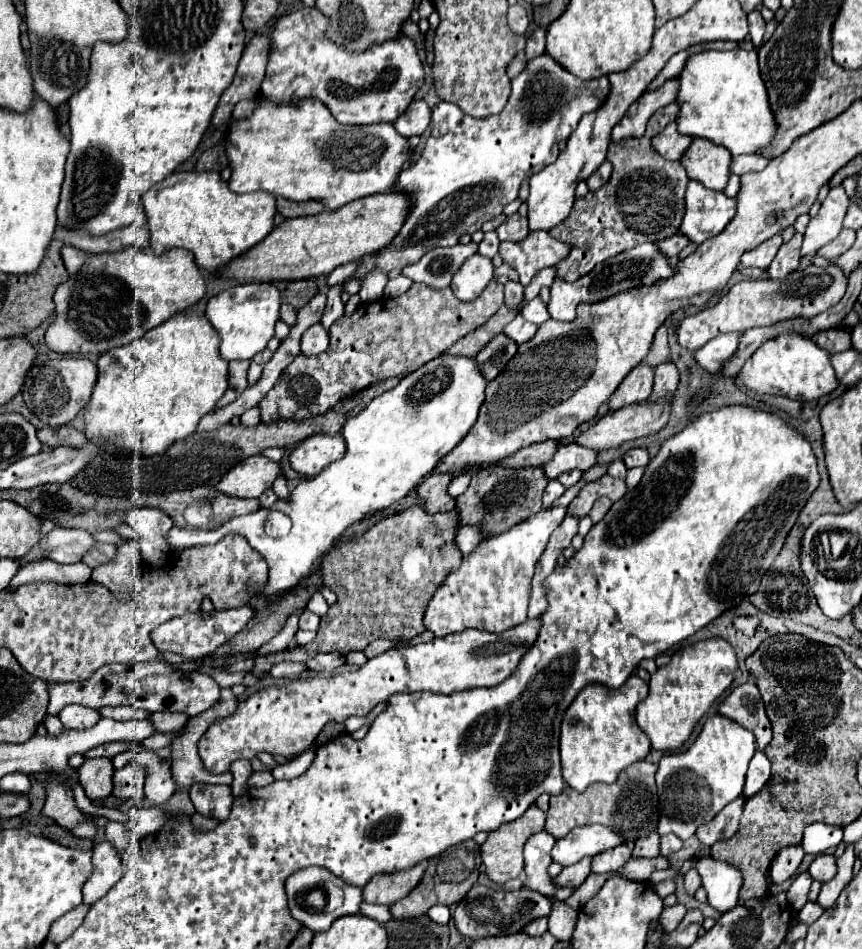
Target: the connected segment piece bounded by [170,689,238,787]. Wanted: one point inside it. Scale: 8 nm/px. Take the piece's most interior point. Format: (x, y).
(186, 765)

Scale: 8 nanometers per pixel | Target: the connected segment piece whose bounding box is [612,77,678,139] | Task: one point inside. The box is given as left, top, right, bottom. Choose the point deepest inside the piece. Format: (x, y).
(633, 124)

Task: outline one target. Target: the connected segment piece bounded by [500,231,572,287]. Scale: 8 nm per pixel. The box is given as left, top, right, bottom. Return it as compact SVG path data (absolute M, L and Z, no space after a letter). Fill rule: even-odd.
M530 231L522 241L500 243L500 257L518 273L525 287L540 269L564 261L570 249L568 243L552 239L546 231Z

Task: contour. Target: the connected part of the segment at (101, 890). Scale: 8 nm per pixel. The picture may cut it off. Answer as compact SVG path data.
M108 841L94 847L94 859L100 859L98 867L84 885L84 903L88 905L94 905L98 899L102 899L124 873L124 865Z

